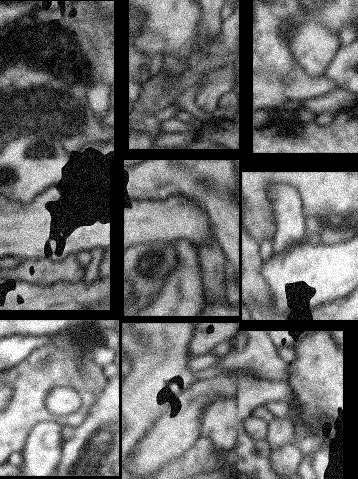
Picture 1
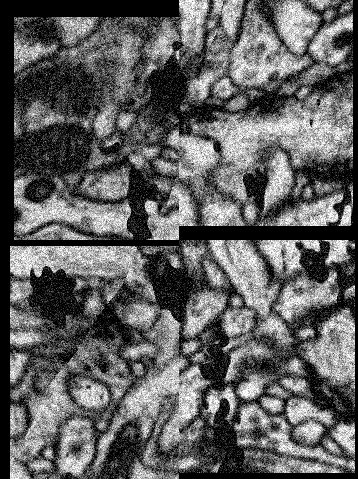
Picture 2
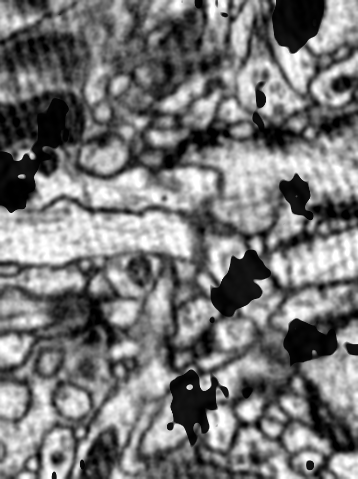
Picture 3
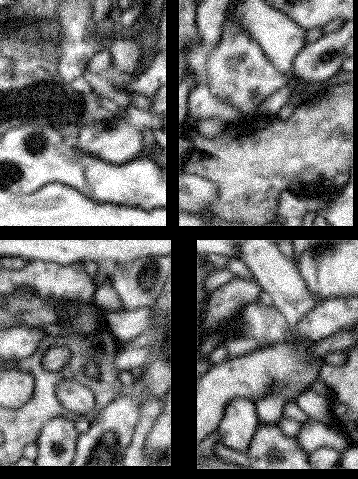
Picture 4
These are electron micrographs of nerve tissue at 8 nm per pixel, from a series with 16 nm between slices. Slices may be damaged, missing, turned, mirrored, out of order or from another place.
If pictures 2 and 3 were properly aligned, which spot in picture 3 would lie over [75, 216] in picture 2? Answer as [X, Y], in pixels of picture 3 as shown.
[78, 190]

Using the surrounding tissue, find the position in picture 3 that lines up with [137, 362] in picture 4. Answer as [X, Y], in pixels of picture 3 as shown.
[133, 354]

